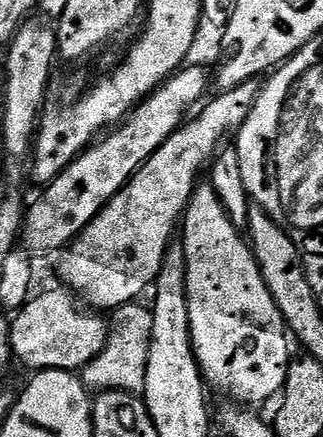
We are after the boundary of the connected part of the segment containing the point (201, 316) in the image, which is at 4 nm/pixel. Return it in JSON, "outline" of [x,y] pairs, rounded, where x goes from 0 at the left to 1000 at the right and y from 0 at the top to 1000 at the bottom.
{"outline":[[[616,423],[601,430],[601,446],[591,451],[588,467],[576,474],[576,490],[557,510],[557,554],[576,581],[576,668],[582,670],[588,778],[601,792],[601,815],[613,828],[613,840],[625,849],[625,865],[641,888],[659,902],[666,895],[669,902],[690,904],[700,918],[724,927],[824,922],[845,904],[851,911],[870,897],[873,883],[885,879],[885,844],[904,822],[904,810],[898,812],[901,778],[892,773],[892,751],[873,730],[873,719],[842,680],[842,670],[830,670],[830,652],[817,652],[817,634],[805,625],[796,597],[786,595],[786,579],[771,554],[724,522],[718,506],[706,506],[706,487],[693,487],[693,469],[681,469],[681,451],[669,451],[659,428]]]}

